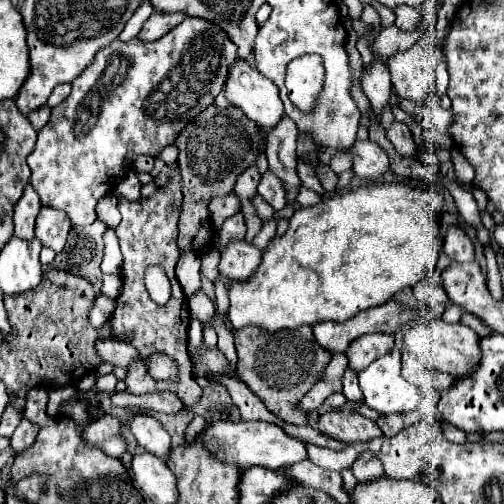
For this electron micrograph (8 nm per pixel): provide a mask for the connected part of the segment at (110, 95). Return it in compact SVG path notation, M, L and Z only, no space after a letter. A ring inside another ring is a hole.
M192 16L156 42L148 44L140 42L140 38L122 42L116 38L116 42L104 46L84 74L72 82L70 96L52 108L50 122L38 132L36 148L28 156L28 166L32 168L30 184L40 194L42 204L62 210L74 226L92 224L96 220L98 200L114 192L140 154L156 158L166 146L174 144L176 134L196 114L214 104L226 82L228 68L236 58L236 46L220 26Z

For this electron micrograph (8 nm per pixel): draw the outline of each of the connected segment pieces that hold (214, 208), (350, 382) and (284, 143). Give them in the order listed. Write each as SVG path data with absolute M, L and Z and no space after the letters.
M228 194L228 196L214 196L210 200L210 220L212 220L212 226L216 232L220 232L222 224L226 218L230 218L232 214L240 212L240 202L238 202L238 196L236 194Z
M350 368L344 372L344 390L342 392L352 402L360 402L362 400L362 390L358 386L358 376Z
M284 114L276 128L268 130L266 138L266 154L270 170L276 172L276 176L286 184L288 190L288 202L294 202L300 188L300 178L296 174L296 136L298 128L296 124Z

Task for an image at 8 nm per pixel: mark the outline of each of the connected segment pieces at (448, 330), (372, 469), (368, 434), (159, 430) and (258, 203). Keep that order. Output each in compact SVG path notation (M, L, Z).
M442 318L424 322L424 324L414 324L412 328L408 328L408 332L404 334L404 346L408 352L418 356L428 370L446 372L454 378L472 372L474 366L478 364L478 358L480 358L478 334L460 322L448 324Z
M362 454L354 464L352 464L354 476L358 482L366 482L372 478L380 478L384 474L384 466L380 466L378 458L372 458L372 454Z
M332 410L320 416L318 430L330 438L342 440L346 444L368 442L372 438L380 438L382 430L370 418L364 418L352 410Z
M136 410L136 412L132 412L128 426L130 426L130 432L134 434L134 438L138 440L138 444L144 446L150 454L156 454L158 458L168 456L170 434L162 428L162 424L156 418Z
M254 194L254 196L250 198L250 204L254 206L256 214L258 214L262 220L266 220L266 218L270 218L270 216L272 216L272 206L270 206L262 196Z

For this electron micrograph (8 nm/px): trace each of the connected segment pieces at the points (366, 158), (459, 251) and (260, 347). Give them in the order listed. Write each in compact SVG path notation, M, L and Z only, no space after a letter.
M356 140L352 144L352 152L354 152L352 170L360 178L374 182L374 180L382 178L386 172L390 172L390 158L376 142Z
M450 226L444 236L442 250L456 262L468 262L474 258L474 246L468 234L460 226Z
M254 326L236 330L236 370L234 378L248 384L248 388L266 404L270 412L290 424L308 424L308 414L300 410L300 398L320 380L320 374L330 362L330 352L316 344L310 326L296 330L280 330L262 334Z

